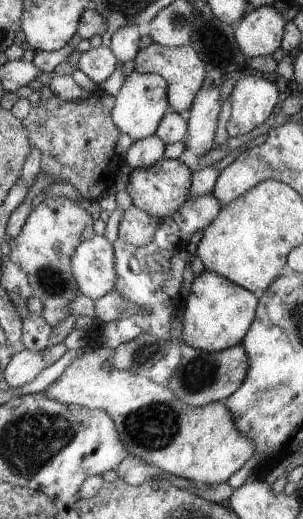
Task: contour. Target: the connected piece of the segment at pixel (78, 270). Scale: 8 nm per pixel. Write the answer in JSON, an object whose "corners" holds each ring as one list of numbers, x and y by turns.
{"corners":[[105,236,87,239,71,253,71,273,78,293,98,300,115,287,115,255]]}

